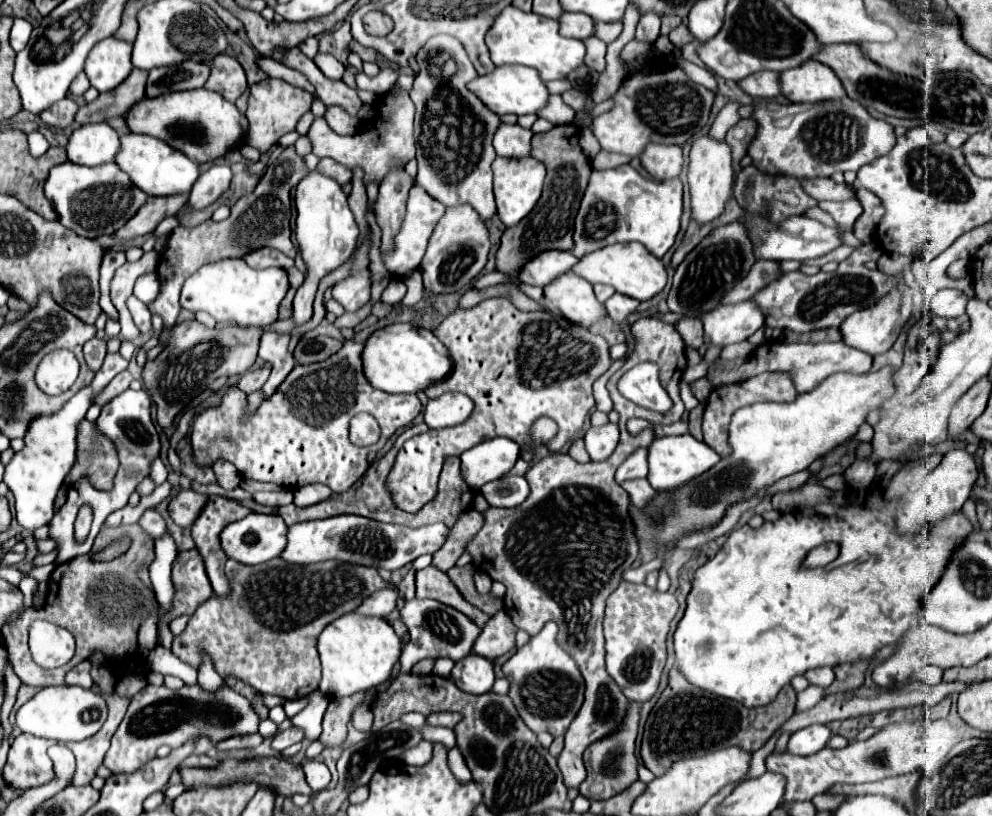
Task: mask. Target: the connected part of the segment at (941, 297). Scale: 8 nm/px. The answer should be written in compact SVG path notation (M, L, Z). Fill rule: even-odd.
M946 288L940 290L930 304L932 314L936 316L944 316L944 318L958 318L962 314L966 314L966 304L968 304L968 296L962 290L956 288Z

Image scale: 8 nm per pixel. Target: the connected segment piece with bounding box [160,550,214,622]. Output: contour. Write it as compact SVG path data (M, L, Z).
M198 550L178 552L172 566L172 582L176 588L176 602L172 614L160 612L164 622L170 622L180 614L194 614L194 610L214 594Z

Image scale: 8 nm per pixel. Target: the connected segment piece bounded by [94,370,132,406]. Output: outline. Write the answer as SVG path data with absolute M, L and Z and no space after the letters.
M128 370L120 372L118 376L114 376L114 380L110 382L110 386L108 386L108 388L104 388L104 392L102 392L94 402L96 402L96 404L100 404L100 406L104 406L104 404L106 404L106 402L110 402L114 396L122 394L124 390L128 390L130 382L132 382L132 374L130 374Z

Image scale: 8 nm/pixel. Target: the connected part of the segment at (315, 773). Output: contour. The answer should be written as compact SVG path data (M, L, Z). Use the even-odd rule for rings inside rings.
M306 760L302 764L302 770L304 770L304 776L306 776L306 782L310 784L310 788L314 792L320 792L328 786L330 782L330 770L324 762L318 762L318 760Z

